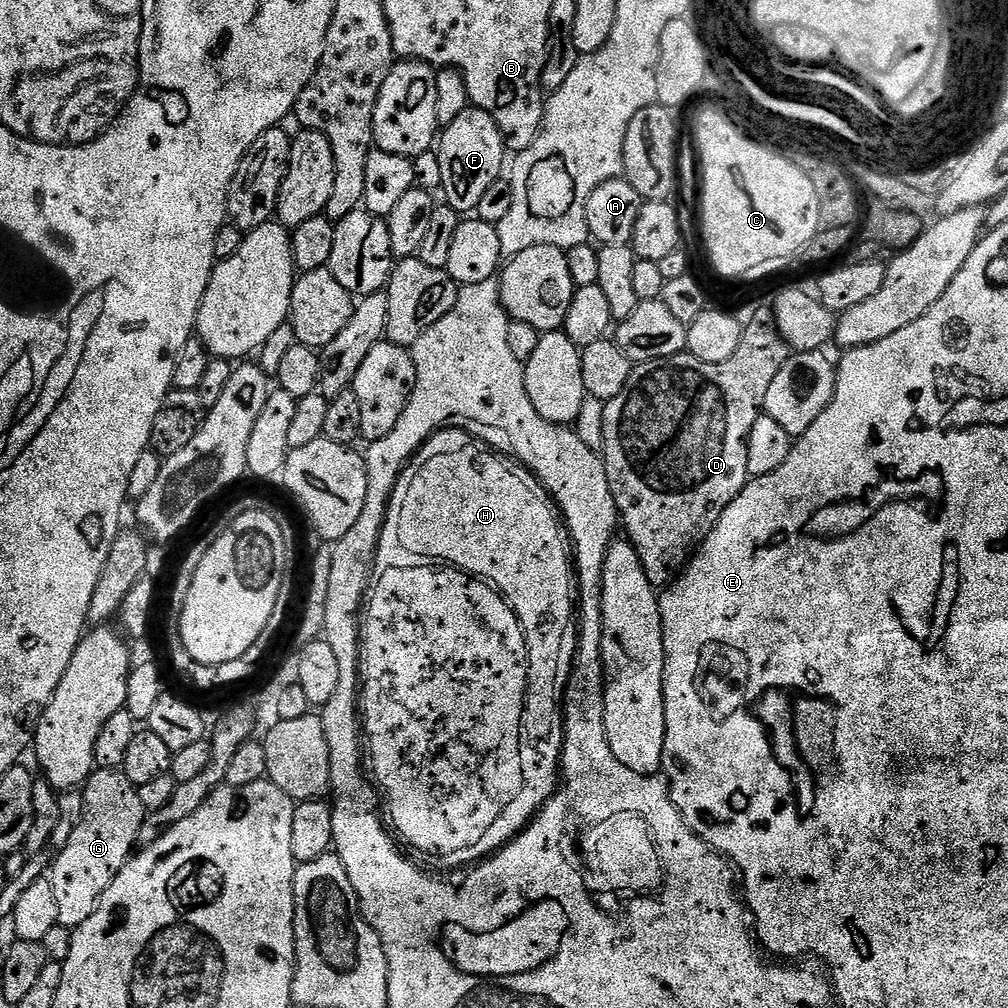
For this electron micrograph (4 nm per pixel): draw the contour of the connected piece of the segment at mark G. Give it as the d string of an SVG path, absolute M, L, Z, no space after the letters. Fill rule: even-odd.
M97 768L88 783L83 785L82 791L84 793L82 822L78 822L74 834L70 834L70 842L66 842L66 846L55 853L56 860L54 856L50 864L50 879L58 901L58 924L73 930L82 926L82 922L86 922L86 918L90 918L90 914L98 910L98 902L102 894L106 894L110 882L114 882L116 875L124 869L124 865L133 855L146 819L140 793L122 770Z

